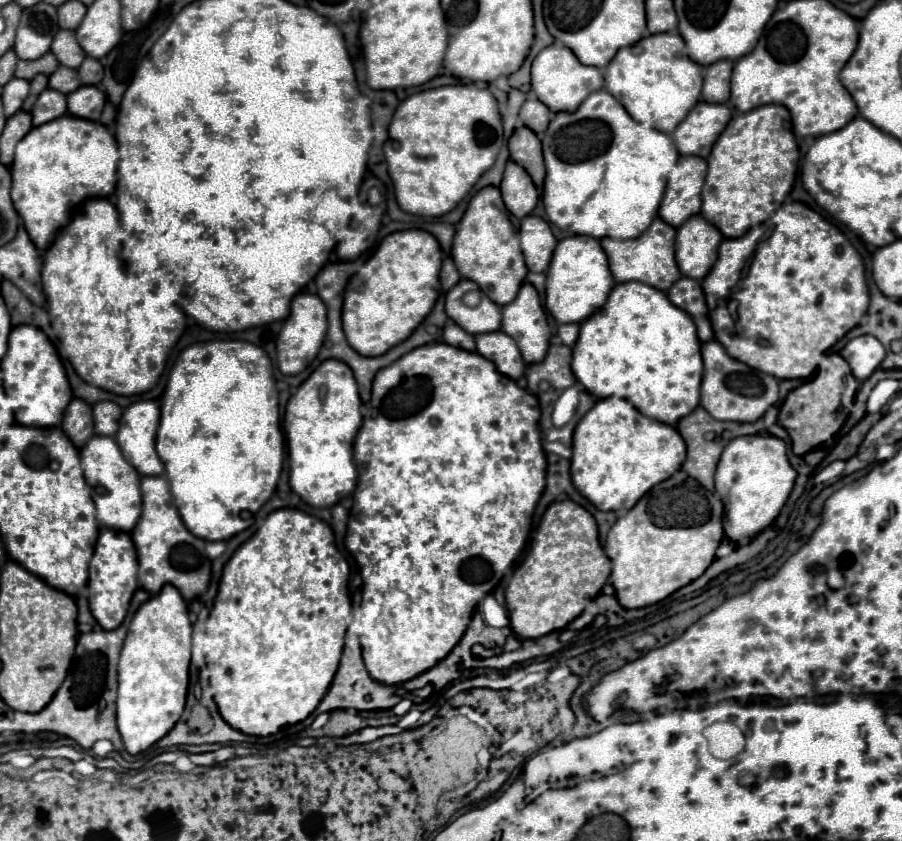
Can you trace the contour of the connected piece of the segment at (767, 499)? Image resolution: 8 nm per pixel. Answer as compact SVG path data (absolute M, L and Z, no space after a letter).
M771 434L739 436L731 440L717 464L715 492L724 504L723 529L731 542L745 544L755 534L771 526L785 506L797 472L787 460L787 446L781 438Z

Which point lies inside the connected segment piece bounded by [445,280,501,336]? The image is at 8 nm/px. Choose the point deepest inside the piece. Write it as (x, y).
(486, 317)

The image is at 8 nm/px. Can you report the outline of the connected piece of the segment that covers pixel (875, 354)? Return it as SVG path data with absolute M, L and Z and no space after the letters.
M857 336L847 342L847 346L841 350L841 356L851 366L853 376L857 376L859 382L867 380L875 368L885 358L885 348L875 336Z

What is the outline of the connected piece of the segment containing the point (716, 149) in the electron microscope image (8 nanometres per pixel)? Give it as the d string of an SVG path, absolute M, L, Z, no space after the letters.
M767 104L761 108L755 108L751 112L735 116L725 132L719 136L717 144L713 146L713 152L707 160L709 170L703 184L703 208L701 216L709 220L725 238L739 238L749 228L765 222L777 208L783 204L785 196L791 192L791 186L795 182L797 164L799 164L799 148L793 136L791 128L791 116L785 106L779 104Z

